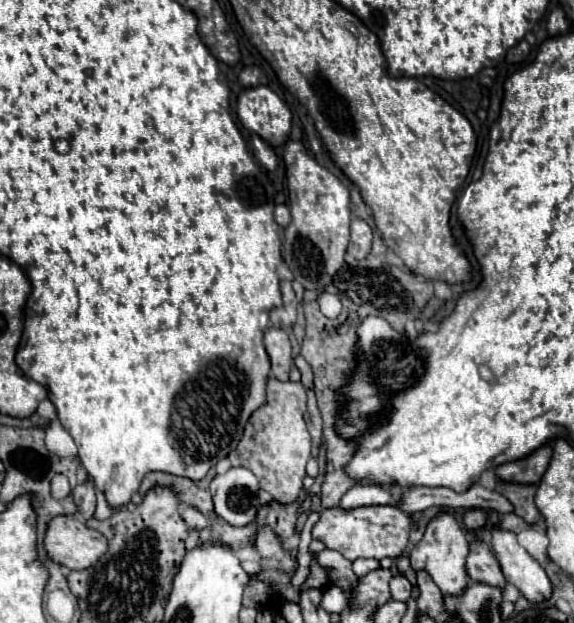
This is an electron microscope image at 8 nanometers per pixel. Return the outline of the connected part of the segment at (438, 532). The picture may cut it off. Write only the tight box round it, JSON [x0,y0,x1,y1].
[410,513,470,595]

